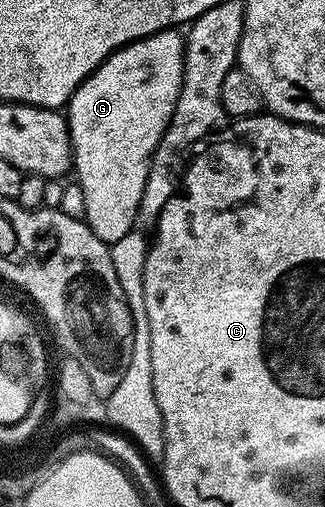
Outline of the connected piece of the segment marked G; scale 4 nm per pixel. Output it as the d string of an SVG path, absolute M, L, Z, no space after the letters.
M164 29L154 37L144 37L141 41L123 45L84 80L66 106L68 134L72 140L72 164L74 174L80 180L79 192L84 202L83 220L105 243L122 239L122 235L133 232L137 224L139 203L152 157L171 122L183 87L184 37L178 34L176 29Z

